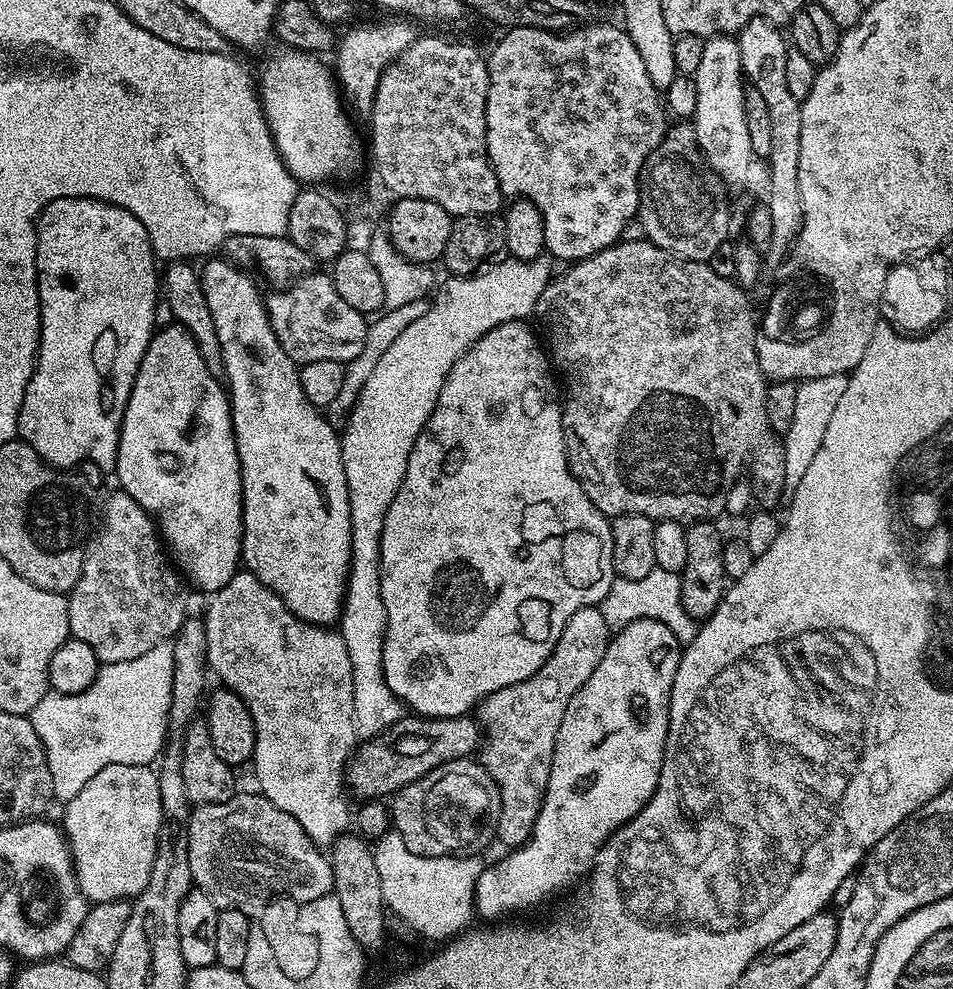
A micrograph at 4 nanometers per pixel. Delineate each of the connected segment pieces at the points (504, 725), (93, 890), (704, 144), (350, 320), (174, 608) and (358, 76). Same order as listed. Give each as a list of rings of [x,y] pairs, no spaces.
[[[599,607],[574,610],[570,622],[566,622],[566,630],[562,630],[562,638],[558,638],[558,646],[554,646],[550,658],[546,658],[544,665],[530,678],[509,688],[491,692],[475,709],[475,719],[482,729],[478,763],[488,771],[492,783],[498,786],[500,821],[496,827],[496,835],[499,843],[505,844],[505,849],[519,848],[530,838],[532,827],[538,818],[538,810],[544,801],[546,786],[550,782],[554,742],[558,734],[558,726],[562,726],[562,714],[566,714],[566,706],[570,706],[570,698],[578,694],[582,682],[586,682],[586,678],[594,674],[594,666],[602,662],[602,654],[606,654],[609,639],[606,618],[602,618]]]
[[[149,765],[106,766],[63,808],[62,831],[68,838],[84,897],[93,905],[111,900],[131,901],[146,889],[162,822],[158,778]]]
[[[721,34],[705,39],[694,79],[697,84],[697,109],[690,117],[690,123],[696,132],[700,153],[714,175],[729,189],[735,190],[739,184],[747,182],[754,163],[743,109],[746,79],[735,35]]]
[[[313,270],[308,276],[297,280],[291,288],[276,290],[267,297],[270,326],[278,338],[280,348],[290,354],[297,366],[323,360],[347,362],[358,358],[366,342],[369,321],[365,313],[354,310],[334,290],[331,275]]]
[[[116,490],[105,504],[103,501],[102,527],[99,532],[85,551],[82,574],[78,582],[71,592],[67,593],[70,633],[75,639],[86,642],[90,650],[94,650],[101,665],[130,662],[130,658],[145,658],[149,655],[148,652],[154,651],[159,644],[167,645],[175,637],[176,631],[184,625],[184,621],[189,619],[185,585],[162,547],[156,521],[145,508],[134,502],[134,498],[130,498],[130,494]]]
[[[388,19],[392,20],[386,21],[385,24],[364,24],[361,28],[350,29],[341,40],[339,37],[334,48],[334,57],[336,56],[334,75],[342,89],[347,107],[357,117],[358,115],[364,118],[371,117],[374,94],[382,74],[418,38],[418,32],[411,28],[412,24],[407,19]]]

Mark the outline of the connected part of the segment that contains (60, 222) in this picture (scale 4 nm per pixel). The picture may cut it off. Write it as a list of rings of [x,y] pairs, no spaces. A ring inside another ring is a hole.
[[[58,198],[50,202],[36,217],[36,285],[40,291],[40,348],[36,351],[36,369],[32,372],[30,382],[26,386],[26,394],[22,402],[22,410],[18,414],[16,427],[19,439],[25,440],[53,468],[72,470],[83,460],[89,460],[100,468],[115,469],[120,427],[124,421],[124,411],[130,398],[130,390],[136,381],[142,358],[146,354],[146,346],[152,341],[155,329],[154,312],[158,301],[158,261],[156,253],[150,246],[150,238],[146,234],[146,226],[130,214],[130,210],[122,210],[113,204],[90,198]]]

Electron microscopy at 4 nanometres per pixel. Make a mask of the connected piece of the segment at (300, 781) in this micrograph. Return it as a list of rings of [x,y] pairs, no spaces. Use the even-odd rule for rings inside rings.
[[[238,570],[222,590],[211,593],[208,604],[208,613],[202,616],[206,626],[206,648],[208,654],[208,667],[211,675],[220,679],[219,683],[223,687],[229,688],[242,702],[246,702],[246,710],[250,710],[250,718],[254,722],[256,731],[256,741],[254,742],[254,754],[250,761],[251,767],[256,767],[256,780],[258,791],[261,796],[266,797],[278,810],[286,810],[302,830],[315,844],[321,846],[331,846],[336,839],[345,835],[350,828],[350,808],[348,812],[349,793],[346,791],[346,773],[349,763],[354,755],[354,749],[358,744],[358,737],[354,730],[354,670],[350,670],[350,653],[346,651],[346,642],[342,642],[339,631],[328,626],[319,624],[308,624],[304,620],[297,618],[295,614],[284,605],[284,599],[274,590],[267,588],[252,572]]]

